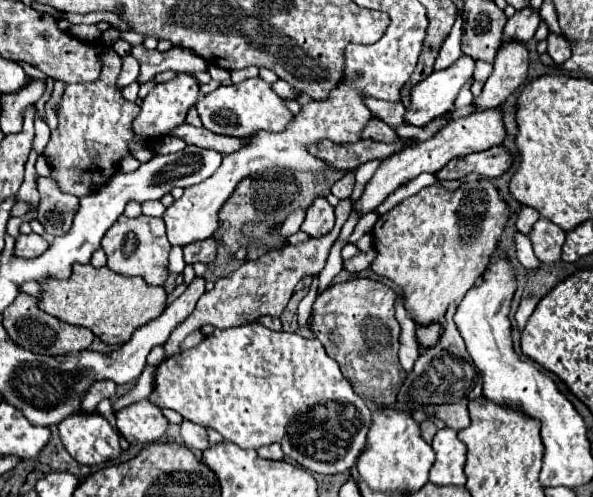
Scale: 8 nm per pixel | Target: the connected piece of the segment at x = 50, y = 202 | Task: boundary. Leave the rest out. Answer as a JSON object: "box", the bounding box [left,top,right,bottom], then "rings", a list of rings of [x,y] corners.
{"box":[38,177,78,237],"rings":[[[38,177],[38,191],[40,191],[40,223],[46,233],[58,237],[66,235],[72,227],[74,213],[78,209],[78,197],[66,195],[58,189],[54,179]]]}

